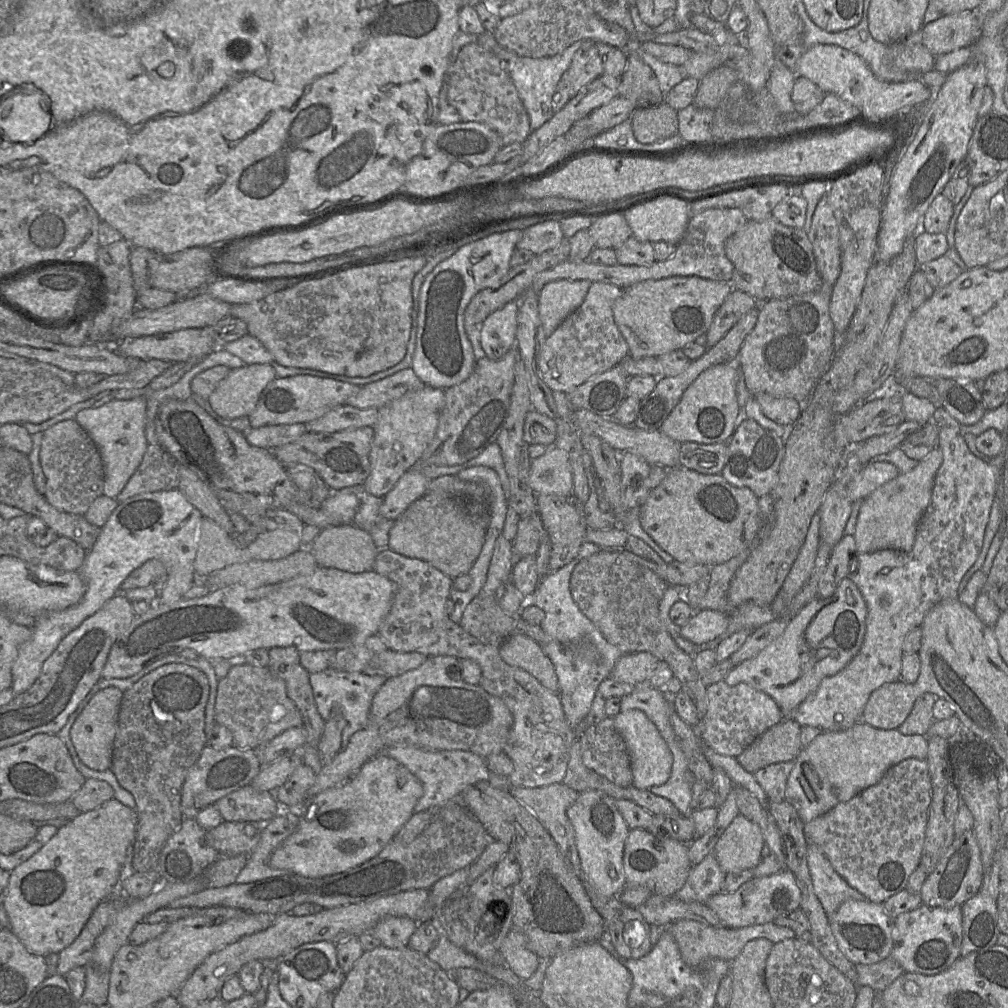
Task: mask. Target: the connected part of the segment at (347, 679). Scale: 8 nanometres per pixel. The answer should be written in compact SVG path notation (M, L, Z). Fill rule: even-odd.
M333 668L310 674L314 700L323 720L326 722L337 714L341 714L345 719L342 748L347 746L354 733L369 724L372 700L386 681L387 678L384 676L370 676L364 672L345 672Z

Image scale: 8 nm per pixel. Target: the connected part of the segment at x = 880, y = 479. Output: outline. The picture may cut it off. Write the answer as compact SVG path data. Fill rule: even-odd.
M873 460L864 465L847 488L849 498L854 502L863 500L884 483L899 475L897 467L885 460Z

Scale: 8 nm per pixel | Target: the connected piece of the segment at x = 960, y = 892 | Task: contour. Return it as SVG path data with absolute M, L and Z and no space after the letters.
M973 830L955 836L945 855L929 873L921 887L922 904L928 907L953 908L962 906L980 891L983 881L981 853Z

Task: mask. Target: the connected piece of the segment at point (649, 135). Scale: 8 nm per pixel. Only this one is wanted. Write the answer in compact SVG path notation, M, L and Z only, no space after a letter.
M664 101L658 105L637 107L630 115L635 138L643 144L662 141L678 133L677 111Z

